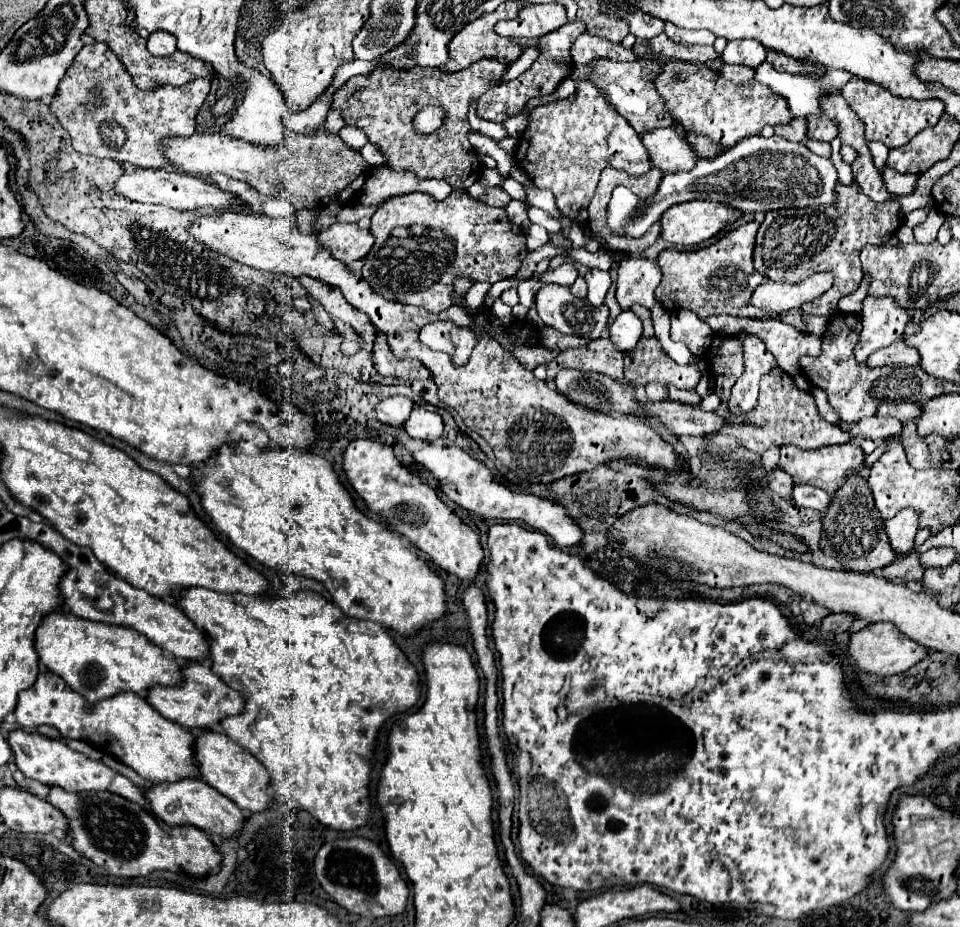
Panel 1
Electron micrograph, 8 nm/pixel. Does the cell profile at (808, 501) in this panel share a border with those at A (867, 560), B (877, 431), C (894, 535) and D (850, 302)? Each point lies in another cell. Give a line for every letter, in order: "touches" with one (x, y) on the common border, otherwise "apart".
A: touches (827, 505)
B: apart
C: apart
D: apart

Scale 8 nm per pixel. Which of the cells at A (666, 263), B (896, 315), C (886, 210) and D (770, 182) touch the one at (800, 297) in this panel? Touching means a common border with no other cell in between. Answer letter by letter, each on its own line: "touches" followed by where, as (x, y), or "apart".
A: touches (768, 310)
B: apart
C: touches (804, 279)
D: apart

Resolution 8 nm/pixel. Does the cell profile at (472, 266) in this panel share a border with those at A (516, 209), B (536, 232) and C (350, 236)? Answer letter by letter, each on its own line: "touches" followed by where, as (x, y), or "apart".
A: touches (512, 222)
B: touches (525, 241)
C: touches (372, 244)

